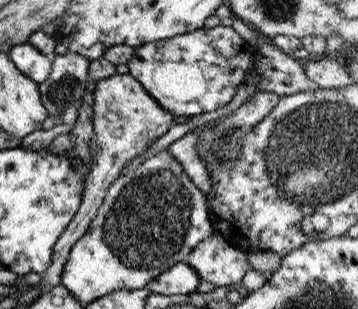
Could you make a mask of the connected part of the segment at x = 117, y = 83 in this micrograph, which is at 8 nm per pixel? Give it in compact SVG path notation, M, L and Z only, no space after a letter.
M115 73L109 78L99 80L97 84L90 84L89 95L93 97L92 129L98 151L92 157L91 169L86 174L79 208L56 240L49 266L40 274L41 279L45 280L41 290L43 293L60 283L60 274L69 249L85 234L96 210L100 208L108 186L118 177L119 171L129 165L135 157L143 154L156 138L165 133L169 126L175 124L172 116L161 108L128 73Z

